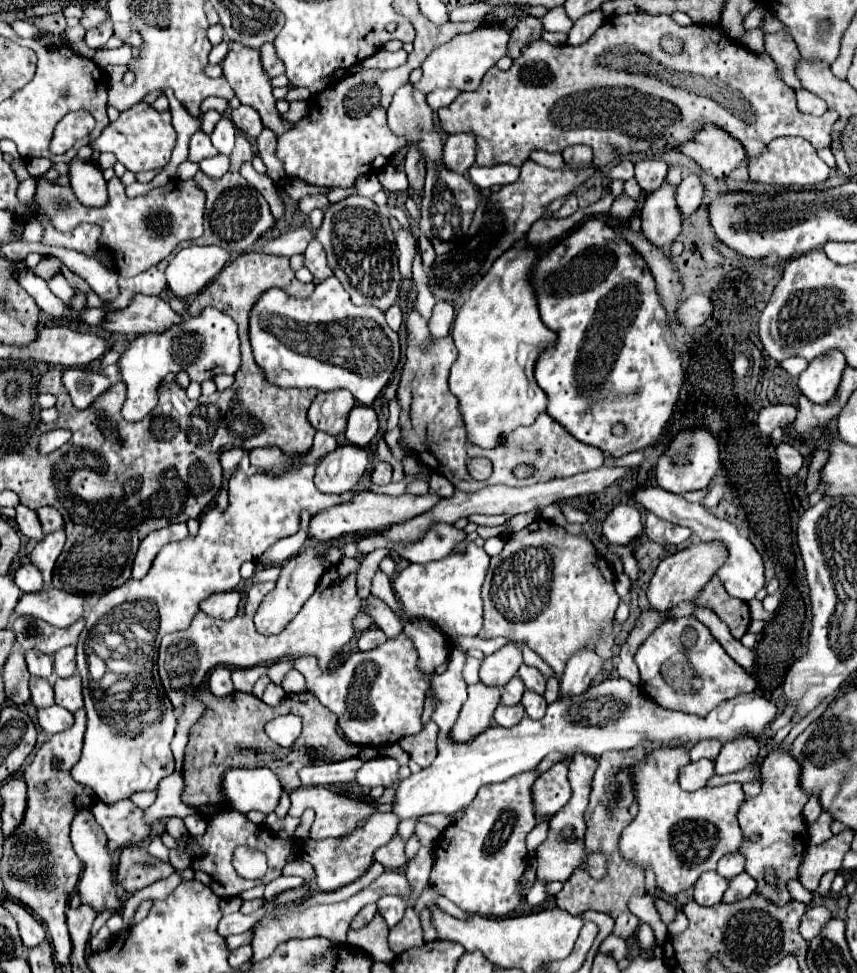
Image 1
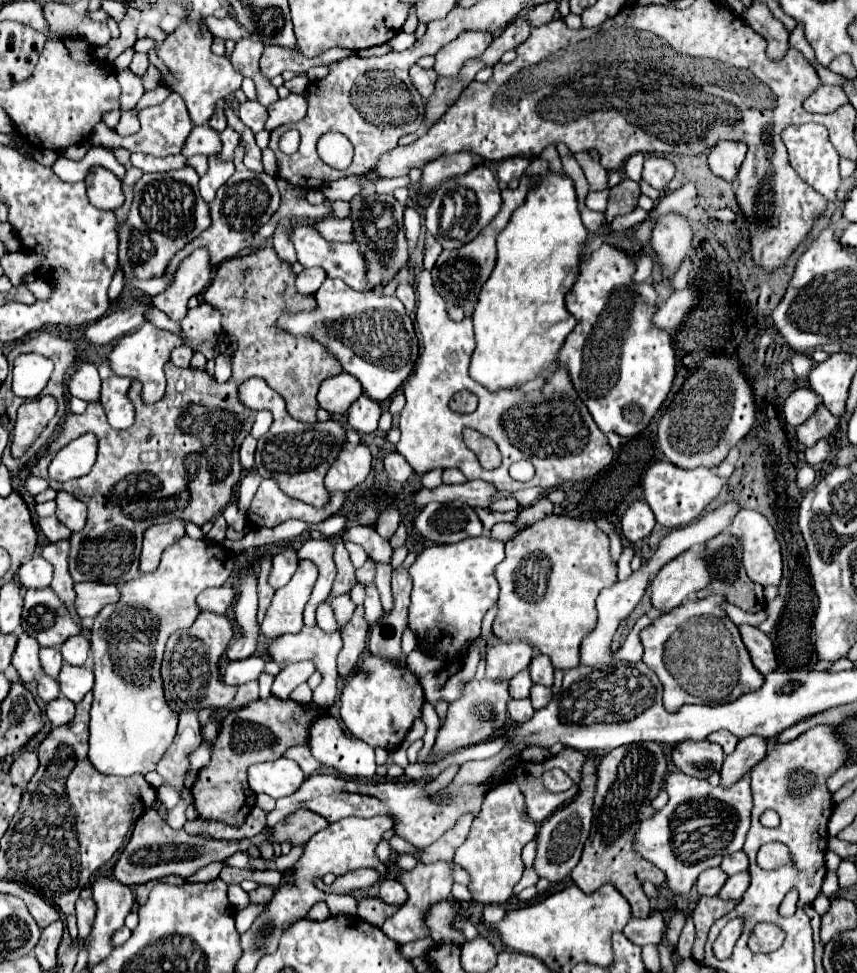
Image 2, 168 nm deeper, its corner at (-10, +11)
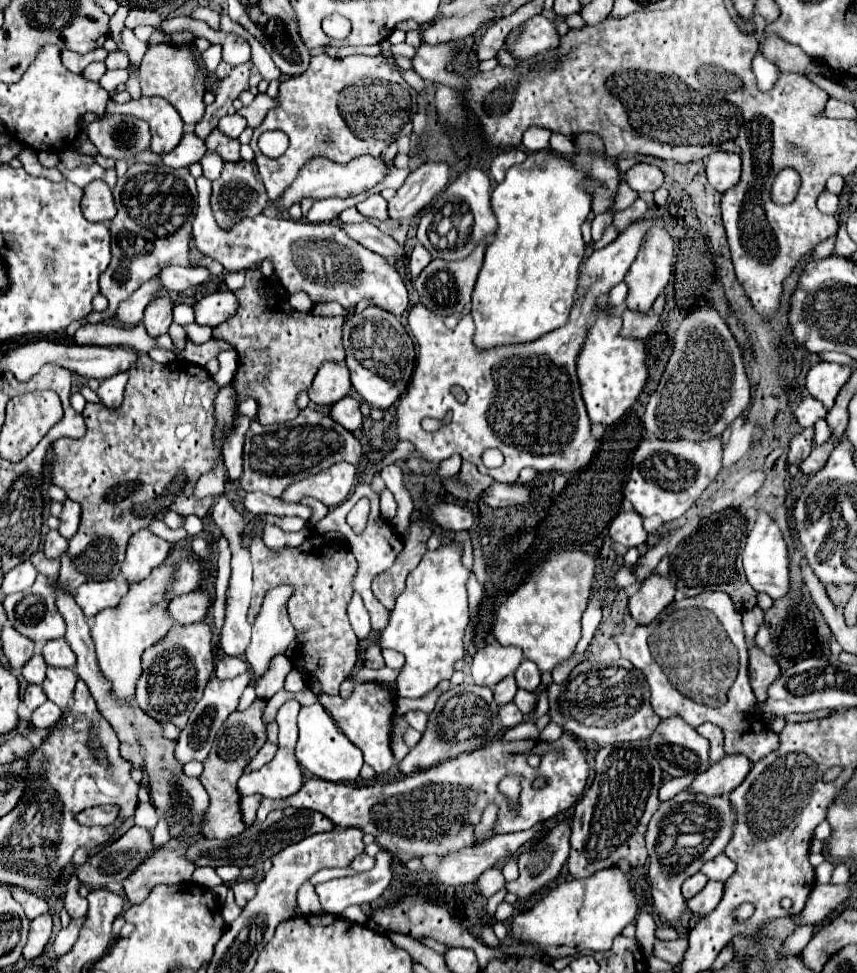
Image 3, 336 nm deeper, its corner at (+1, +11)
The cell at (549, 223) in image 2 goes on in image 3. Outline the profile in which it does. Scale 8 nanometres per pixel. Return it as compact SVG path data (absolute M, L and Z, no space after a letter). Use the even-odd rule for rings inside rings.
M543 150L543 152L529 154L523 164L513 166L507 172L505 180L493 188L491 206L493 206L493 212L497 216L499 228L497 228L497 232L493 236L495 240L485 250L485 262L483 262L483 268L479 272L479 278L477 278L477 284L475 284L475 290L473 290L471 316L475 320L475 336L473 336L475 348L479 348L479 350L491 350L491 348L497 348L497 346L511 346L511 344L533 342L533 340L539 340L543 334L547 334L547 332L551 332L551 330L561 328L561 326L567 324L569 310L571 310L571 304L573 304L573 292L577 288L577 268L579 268L579 264L583 260L583 250L585 250L585 242L581 238L581 224L587 220L587 214L591 212L591 196L579 188L579 182L583 180L583 176L587 176L587 174L575 170L569 160L559 160L559 158L551 156L549 150Z

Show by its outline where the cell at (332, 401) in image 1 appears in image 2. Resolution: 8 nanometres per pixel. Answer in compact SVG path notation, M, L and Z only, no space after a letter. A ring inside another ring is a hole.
M342 372L322 382L318 404L330 414L346 414L350 404L358 400L358 396L362 396L362 384L348 372Z

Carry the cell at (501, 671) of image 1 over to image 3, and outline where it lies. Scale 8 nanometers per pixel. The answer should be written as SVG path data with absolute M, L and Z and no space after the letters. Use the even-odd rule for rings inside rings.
M485 644L479 648L471 662L473 682L477 686L493 688L505 676L515 674L517 666L523 660L523 652L515 646L501 646L501 644Z

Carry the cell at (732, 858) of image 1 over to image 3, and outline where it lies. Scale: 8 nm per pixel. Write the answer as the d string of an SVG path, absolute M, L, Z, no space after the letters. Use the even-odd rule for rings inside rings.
M725 854L715 856L713 860L705 862L701 872L709 878L709 880L721 880L725 882L727 878L731 878L731 874L735 872L735 862L731 858L727 858Z

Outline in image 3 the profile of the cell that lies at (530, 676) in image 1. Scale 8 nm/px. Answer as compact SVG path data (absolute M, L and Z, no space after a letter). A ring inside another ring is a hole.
M523 660L519 664L519 668L515 670L515 680L517 680L517 686L519 688L533 692L541 684L541 672L539 672L539 668L537 668L535 662Z

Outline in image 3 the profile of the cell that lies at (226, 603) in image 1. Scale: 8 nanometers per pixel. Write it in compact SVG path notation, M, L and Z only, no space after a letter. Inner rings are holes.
M195 590L183 596L177 596L169 604L169 612L177 624L201 622L211 606L211 596L205 590Z

